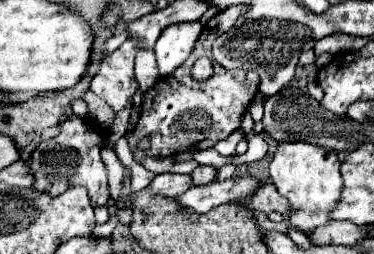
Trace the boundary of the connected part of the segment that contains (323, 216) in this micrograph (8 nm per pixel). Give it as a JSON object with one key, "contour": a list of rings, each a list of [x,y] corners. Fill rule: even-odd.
{"contour":[[[283,142],[269,164],[269,174],[277,192],[289,202],[289,226],[311,236],[317,226],[333,222],[331,212],[335,210],[335,204],[339,204],[343,190],[341,162],[337,160],[335,150],[305,142]]]}

